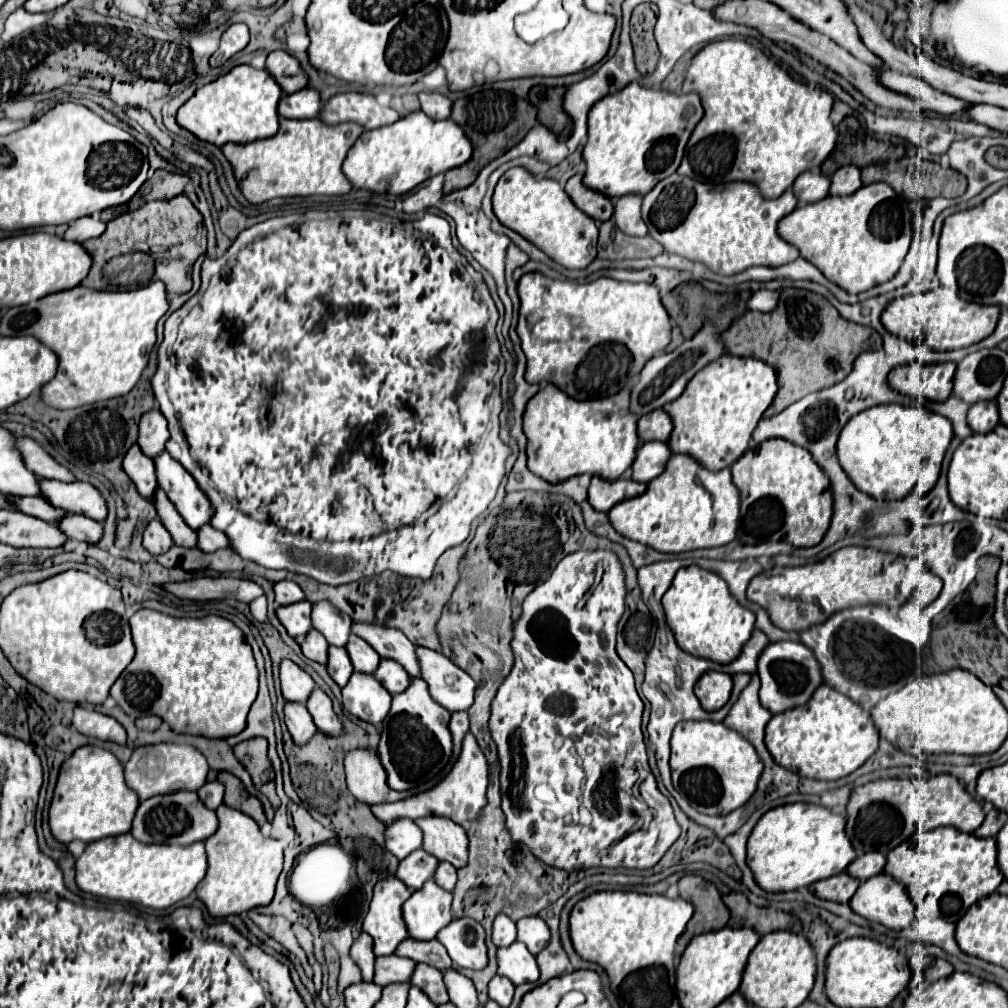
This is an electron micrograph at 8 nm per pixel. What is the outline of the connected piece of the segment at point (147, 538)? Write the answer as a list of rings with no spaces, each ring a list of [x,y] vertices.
[[[153,520],[149,522],[143,534],[143,544],[153,556],[159,556],[159,554],[165,554],[173,546],[173,538],[159,520]]]

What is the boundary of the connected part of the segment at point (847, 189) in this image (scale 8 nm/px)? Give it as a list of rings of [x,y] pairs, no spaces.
[[[843,166],[831,176],[831,190],[829,194],[833,196],[843,196],[843,194],[853,194],[857,188],[861,188],[861,170],[857,166]]]

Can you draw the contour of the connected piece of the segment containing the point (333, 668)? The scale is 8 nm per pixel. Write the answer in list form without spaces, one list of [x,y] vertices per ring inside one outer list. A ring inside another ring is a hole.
[[[329,646],[329,664],[327,664],[329,676],[339,684],[339,688],[345,688],[353,674],[353,664],[351,658],[347,656],[345,648],[333,648]]]

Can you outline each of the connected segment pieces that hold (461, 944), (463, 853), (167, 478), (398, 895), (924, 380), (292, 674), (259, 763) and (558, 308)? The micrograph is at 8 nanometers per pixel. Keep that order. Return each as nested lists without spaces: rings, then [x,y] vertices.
[[[459,918],[443,928],[437,940],[447,948],[455,966],[483,970],[489,964],[487,946],[485,946],[485,930],[473,918]]]
[[[431,816],[429,820],[415,820],[425,836],[425,852],[433,854],[437,860],[447,860],[455,868],[467,866],[469,858],[469,838],[467,832],[451,820],[441,820]]]
[[[167,452],[153,460],[157,464],[157,482],[175,504],[177,512],[183,516],[187,526],[199,530],[205,524],[211,524],[213,506],[205,492],[199,488],[195,478],[181,468]]]
[[[387,878],[377,882],[373,890],[373,900],[363,922],[363,930],[375,940],[375,956],[391,956],[397,946],[409,938],[403,920],[403,902],[413,892],[399,880]]]
[[[907,364],[889,372],[889,386],[901,394],[943,402],[953,392],[953,376],[957,364]]]
[[[291,660],[281,662],[281,690],[287,702],[305,704],[315,688],[317,684],[313,682],[313,678],[295,662]]]
[[[257,736],[257,738],[251,738],[251,740],[245,740],[245,742],[237,744],[235,746],[235,756],[249,770],[257,788],[275,778],[271,760],[267,756],[267,740],[265,738]]]
[[[529,272],[525,276],[521,276],[519,280],[519,298],[521,298],[521,310],[519,310],[519,324],[517,324],[517,334],[521,338],[521,350],[527,356],[527,372],[525,372],[525,380],[531,384],[539,384],[541,380],[549,380],[555,386],[559,386],[563,392],[567,392],[571,398],[577,400],[595,400],[595,398],[605,398],[611,396],[627,386],[633,384],[635,376],[641,372],[641,368],[645,366],[645,362],[657,354],[663,352],[667,348],[667,344],[671,342],[671,320],[669,314],[661,302],[659,296],[659,288],[647,282],[617,282],[613,278],[599,278],[587,284],[575,284],[575,282],[561,282],[561,280],[551,280],[541,272]]]

